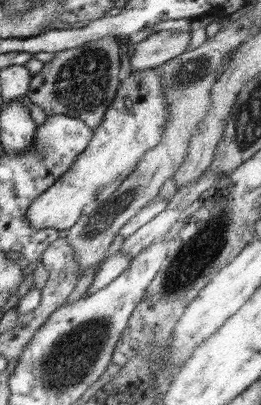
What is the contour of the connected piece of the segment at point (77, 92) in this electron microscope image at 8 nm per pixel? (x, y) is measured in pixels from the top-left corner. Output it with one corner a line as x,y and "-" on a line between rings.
107,35
83,43
80,47
54,53
53,58
44,63
36,75
32,75
24,100
37,104
47,116
62,114
80,118
89,128
95,130
103,122
105,111
114,101
120,85
120,43
120,37

